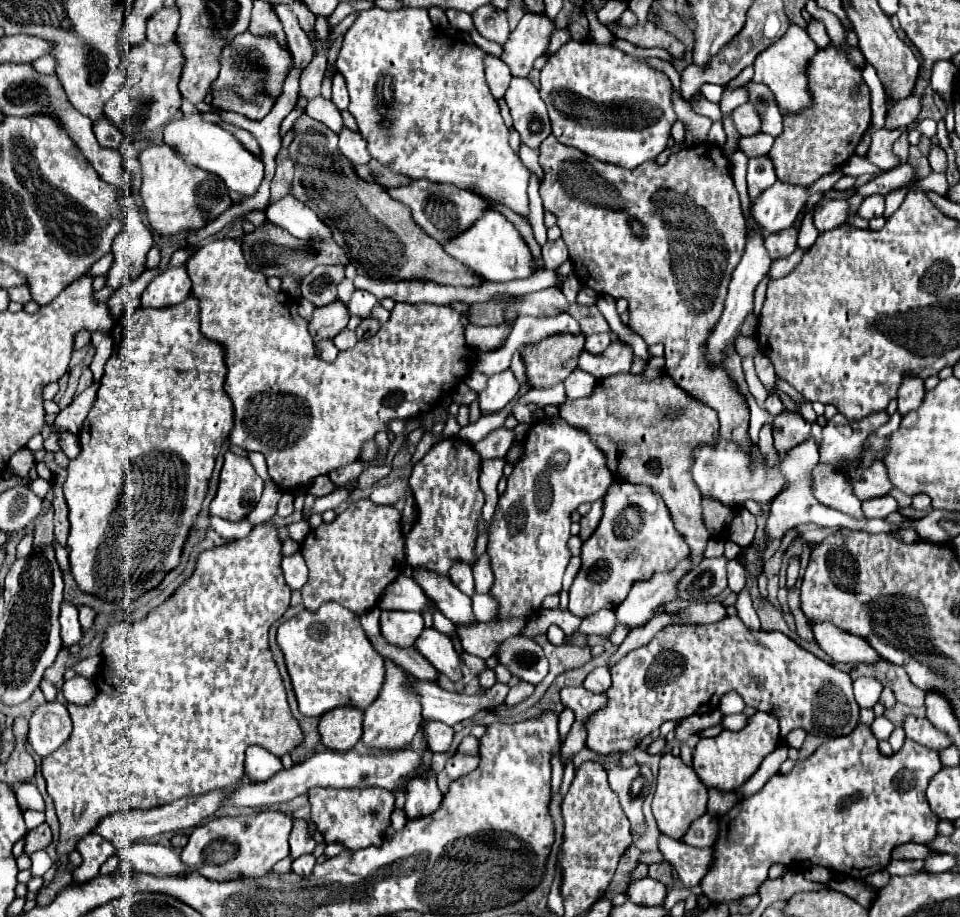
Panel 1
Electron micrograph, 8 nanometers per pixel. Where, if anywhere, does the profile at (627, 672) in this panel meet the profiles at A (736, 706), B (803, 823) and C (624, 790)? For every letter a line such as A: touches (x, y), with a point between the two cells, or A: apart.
A: touches (730, 691)
B: touches (843, 734)
C: touches (610, 753)

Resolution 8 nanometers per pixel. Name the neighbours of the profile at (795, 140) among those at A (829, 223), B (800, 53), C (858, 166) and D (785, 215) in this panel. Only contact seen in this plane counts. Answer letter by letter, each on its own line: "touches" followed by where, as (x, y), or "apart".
A: apart
B: touches (807, 88)
C: touches (847, 160)
D: touches (807, 184)

